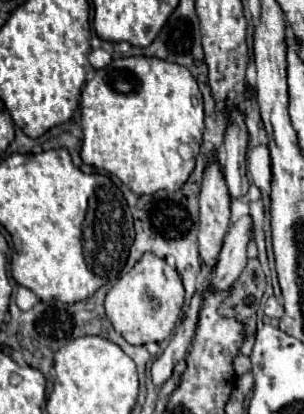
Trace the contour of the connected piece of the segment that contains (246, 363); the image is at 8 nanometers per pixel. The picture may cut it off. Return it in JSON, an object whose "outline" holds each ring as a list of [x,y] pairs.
{"outline":[[[238,353],[236,357],[234,357],[234,371],[236,371],[236,375],[240,377],[240,375],[244,375],[244,373],[248,373],[250,371],[250,357],[246,357],[246,355],[242,355],[242,353]]]}

